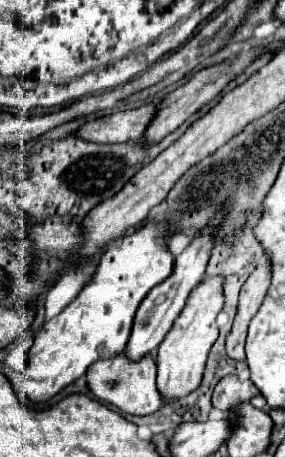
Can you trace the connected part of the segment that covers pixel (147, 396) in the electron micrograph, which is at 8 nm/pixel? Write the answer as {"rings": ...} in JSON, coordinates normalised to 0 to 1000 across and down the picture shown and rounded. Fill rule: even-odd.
{"rings":[[[411,775],[404,783],[361,783],[347,792],[326,792],[305,810],[305,845],[347,875],[382,880],[418,897],[474,910],[537,906],[579,884],[579,871],[558,862],[544,827],[551,796],[537,775],[516,775],[516,783],[495,783],[488,792],[460,792],[446,775]]]}

